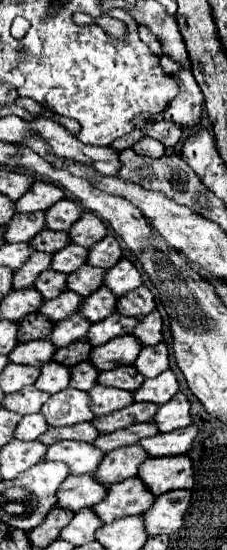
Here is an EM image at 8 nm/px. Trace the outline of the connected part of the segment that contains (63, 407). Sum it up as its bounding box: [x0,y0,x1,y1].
[41,387,93,427]

